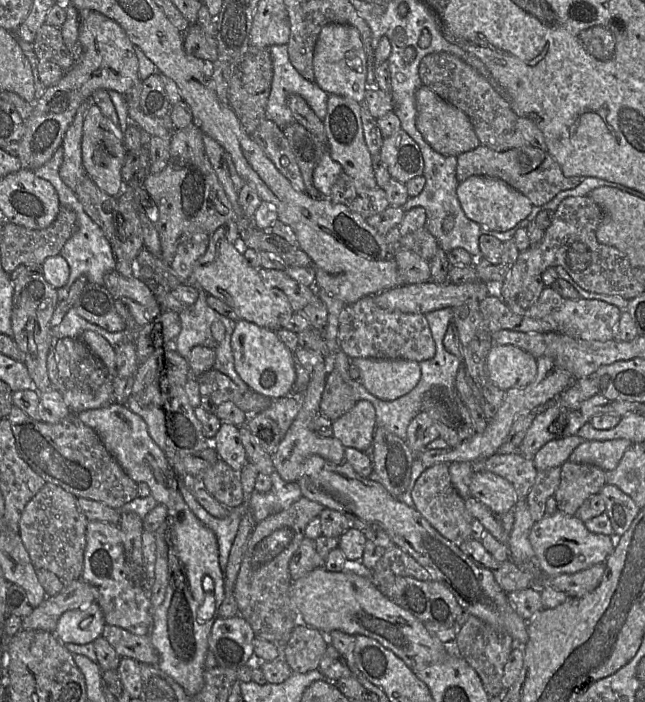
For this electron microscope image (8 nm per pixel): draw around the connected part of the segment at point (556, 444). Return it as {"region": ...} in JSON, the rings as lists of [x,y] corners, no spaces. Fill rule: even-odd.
{"region":[[[576,435],[558,437],[547,442],[534,456],[532,462],[537,471],[561,467],[569,460],[571,453],[586,439]]]}

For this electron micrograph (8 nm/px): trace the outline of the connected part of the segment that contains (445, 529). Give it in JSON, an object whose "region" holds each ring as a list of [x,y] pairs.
{"region":[[[435,464],[428,467],[418,477],[410,491],[414,508],[443,537],[459,547],[465,541],[472,539],[472,515],[466,509],[465,501],[455,490],[448,464]]]}

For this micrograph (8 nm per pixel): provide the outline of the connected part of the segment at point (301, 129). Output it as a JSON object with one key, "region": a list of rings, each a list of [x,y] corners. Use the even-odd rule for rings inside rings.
{"region":[[[297,121],[282,128],[290,148],[299,166],[306,193],[314,199],[330,199],[321,194],[313,183],[313,174],[323,153],[326,143],[321,143],[316,136]]]}

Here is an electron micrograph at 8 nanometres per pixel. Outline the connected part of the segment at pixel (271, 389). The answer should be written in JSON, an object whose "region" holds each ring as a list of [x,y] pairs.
{"region":[[[240,319],[235,322],[231,348],[235,370],[252,390],[271,399],[281,398],[292,392],[296,381],[296,358],[294,352],[280,340],[277,331]]]}

